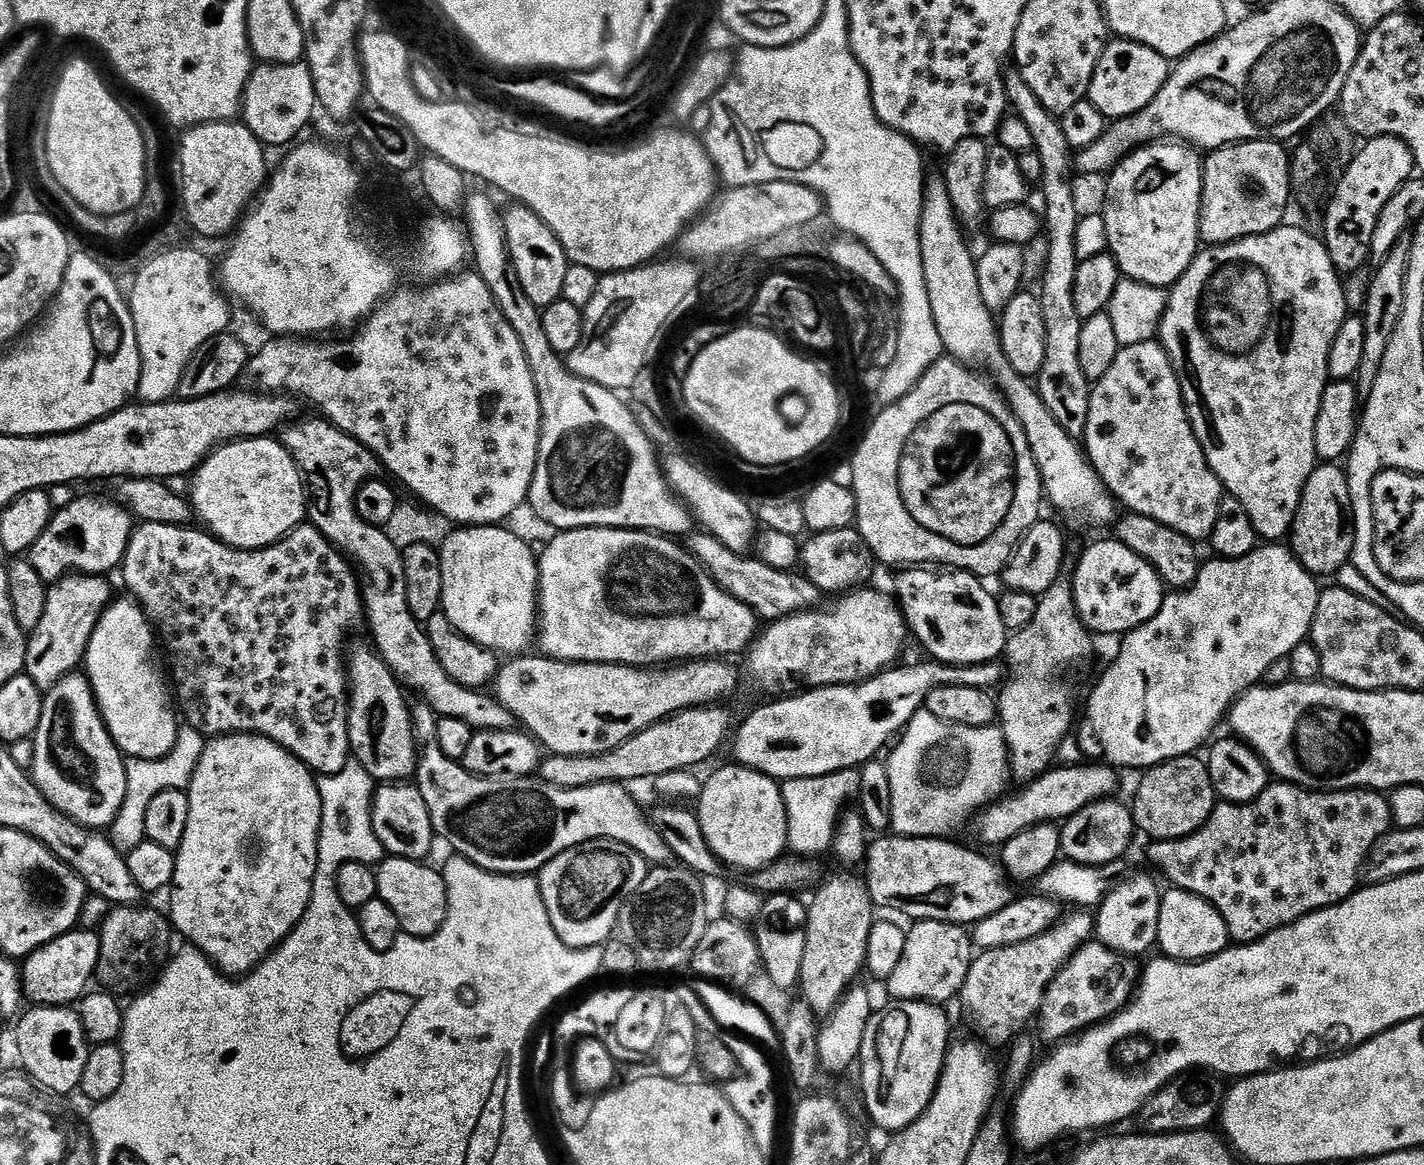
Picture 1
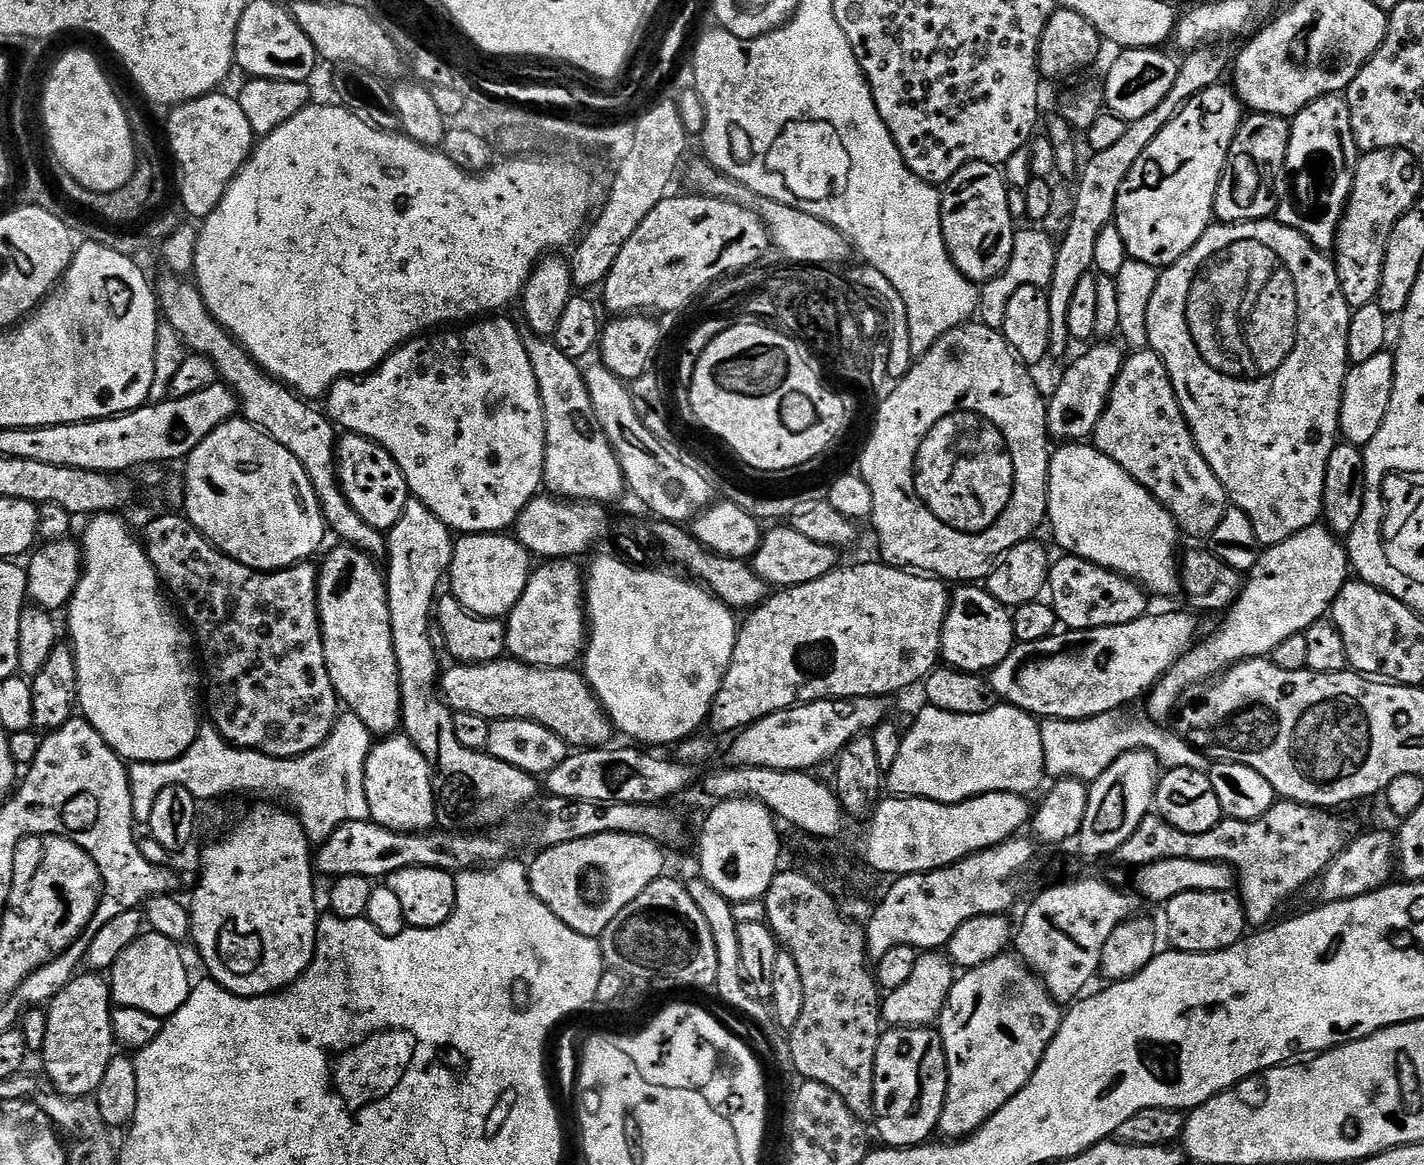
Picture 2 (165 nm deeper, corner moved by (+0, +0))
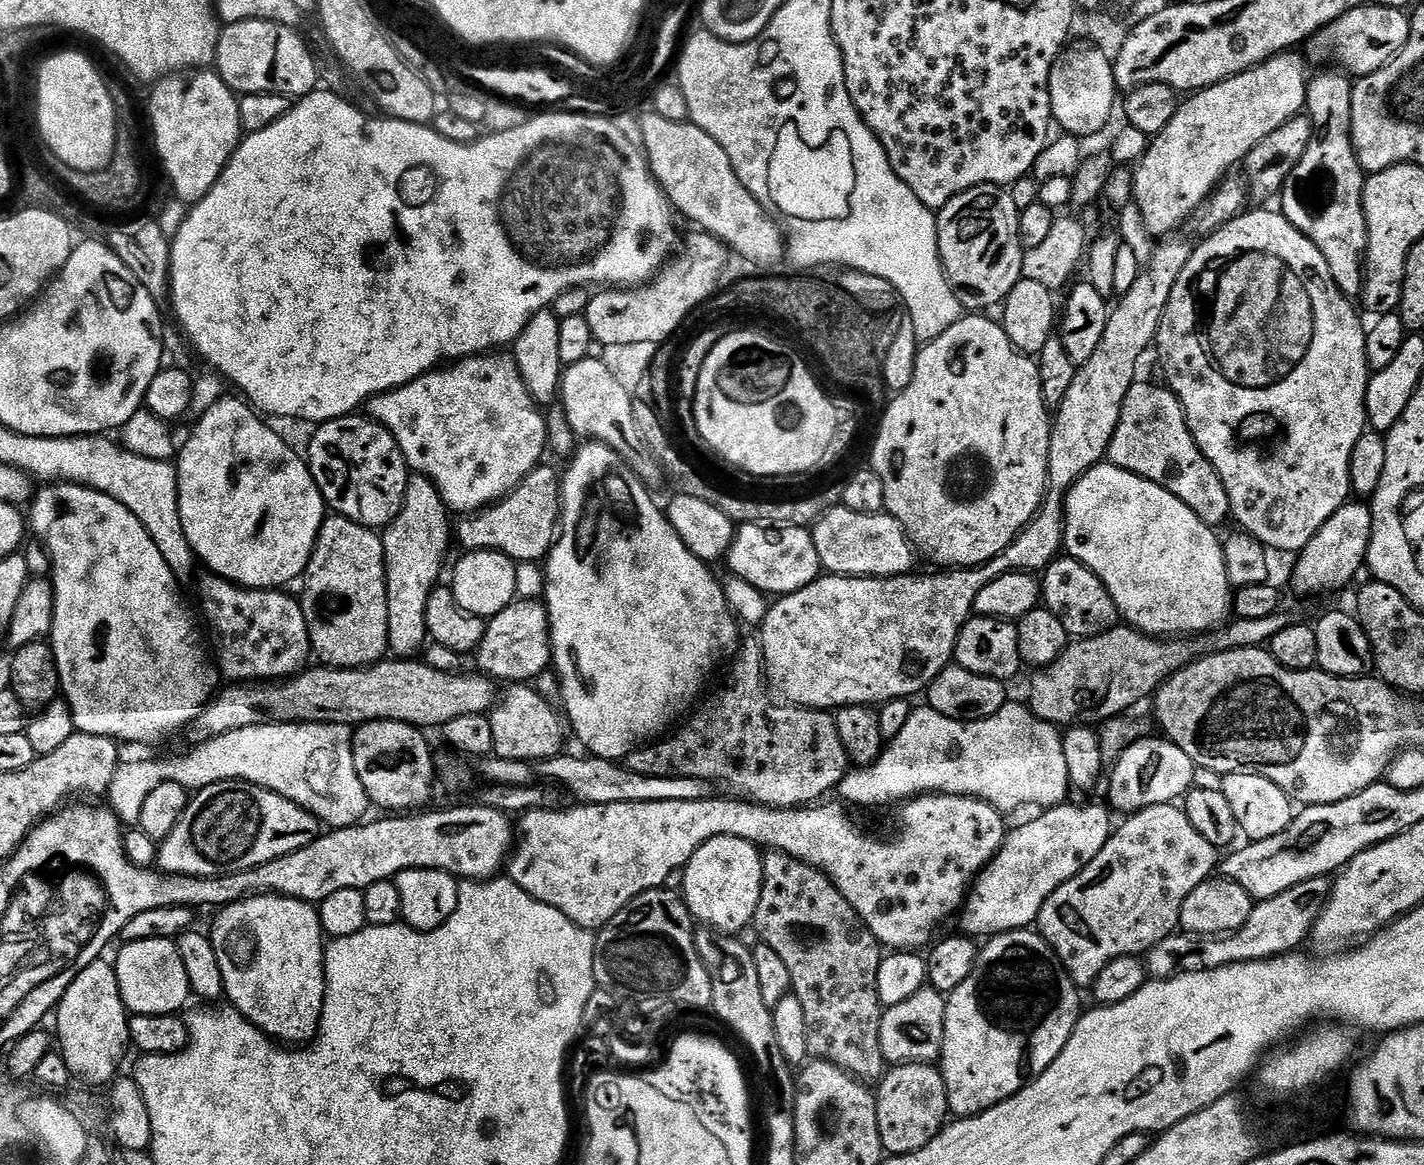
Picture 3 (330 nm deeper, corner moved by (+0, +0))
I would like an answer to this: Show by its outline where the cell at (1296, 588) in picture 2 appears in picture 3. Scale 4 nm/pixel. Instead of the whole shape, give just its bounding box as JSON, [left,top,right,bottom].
[1296,502,1372,596]

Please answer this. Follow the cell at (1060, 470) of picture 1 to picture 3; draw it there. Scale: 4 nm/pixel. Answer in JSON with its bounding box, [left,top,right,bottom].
[1063,462,1230,638]

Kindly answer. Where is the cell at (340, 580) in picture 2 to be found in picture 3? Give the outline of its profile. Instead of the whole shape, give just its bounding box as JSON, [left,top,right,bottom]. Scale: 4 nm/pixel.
[303,515,388,668]

